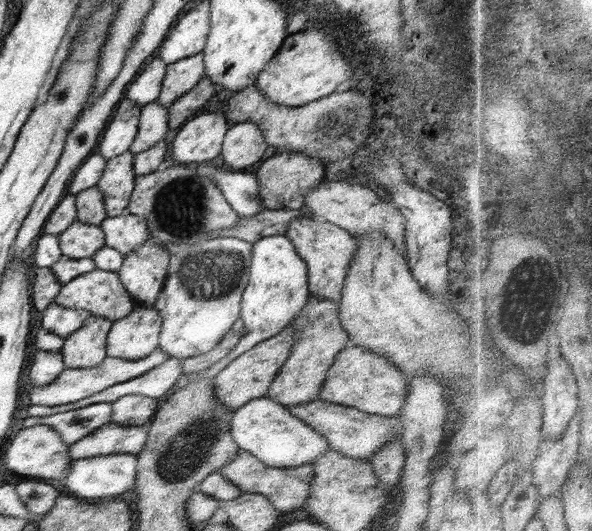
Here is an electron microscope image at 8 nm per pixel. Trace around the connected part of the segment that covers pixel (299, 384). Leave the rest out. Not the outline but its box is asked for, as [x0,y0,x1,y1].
[267,296,350,406]

